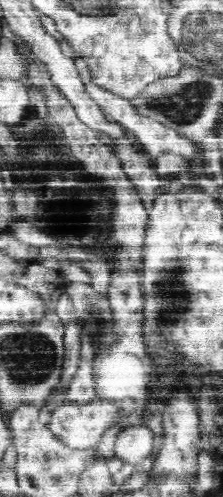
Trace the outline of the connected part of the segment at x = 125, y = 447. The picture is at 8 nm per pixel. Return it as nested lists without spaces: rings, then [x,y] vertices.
[[[146,424],[122,429],[116,434],[115,456],[138,464],[154,452],[154,432]]]

